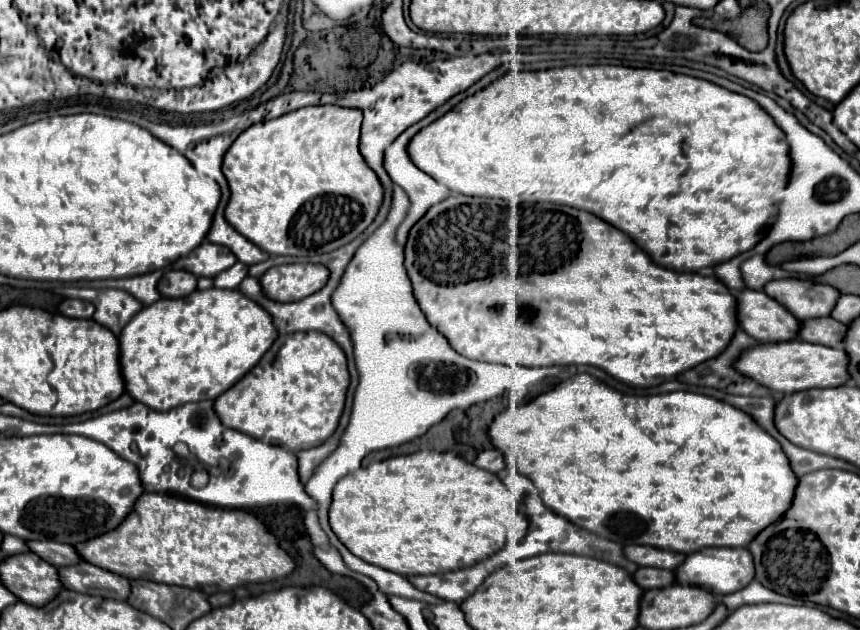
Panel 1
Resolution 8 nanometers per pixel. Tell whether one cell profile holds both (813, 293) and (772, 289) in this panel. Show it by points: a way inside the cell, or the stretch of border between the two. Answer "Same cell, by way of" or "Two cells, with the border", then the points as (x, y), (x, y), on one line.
Same cell, by way of (793, 289)

